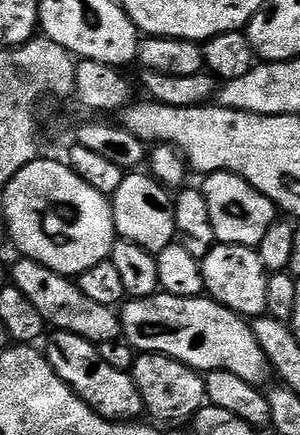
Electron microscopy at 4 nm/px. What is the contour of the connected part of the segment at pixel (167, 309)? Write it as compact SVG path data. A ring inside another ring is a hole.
M156 292L151 297L130 299L121 306L122 337L138 353L168 355L205 375L212 371L232 371L244 383L261 386L272 370L269 359L261 349L251 322L233 313L209 295L181 297Z

